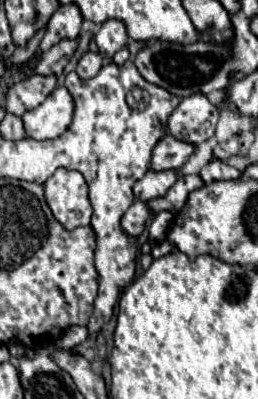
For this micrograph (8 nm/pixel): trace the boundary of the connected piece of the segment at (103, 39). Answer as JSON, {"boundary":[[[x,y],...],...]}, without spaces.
{"boundary":[[[110,19],[110,21],[102,23],[102,29],[96,35],[96,45],[98,45],[102,57],[112,59],[116,51],[126,47],[126,43],[128,43],[128,33],[126,33],[126,27],[122,21]]]}

